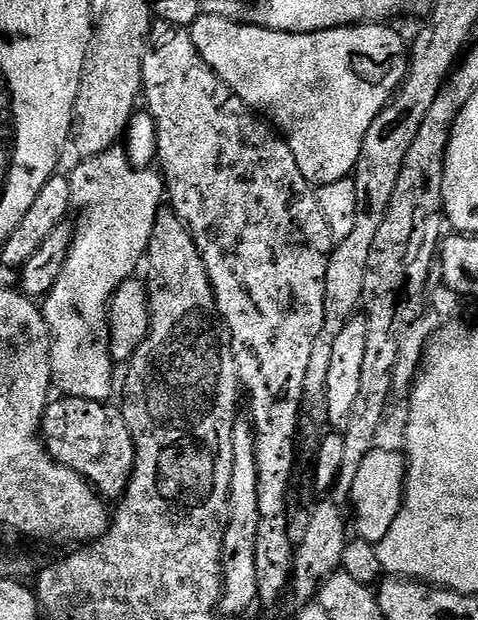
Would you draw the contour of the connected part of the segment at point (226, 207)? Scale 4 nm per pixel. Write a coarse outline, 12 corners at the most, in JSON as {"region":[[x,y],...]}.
{"region":[[162,29],[142,62],[168,203],[250,402],[259,600],[336,242],[286,140]]}

